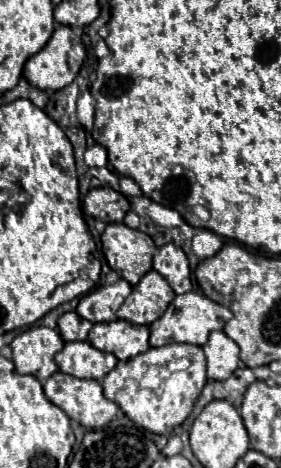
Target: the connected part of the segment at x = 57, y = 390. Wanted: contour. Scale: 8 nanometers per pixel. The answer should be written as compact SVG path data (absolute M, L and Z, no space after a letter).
M54 372L46 380L44 394L72 420L90 430L106 426L120 410L112 400L102 394L100 382L80 380L64 372Z

